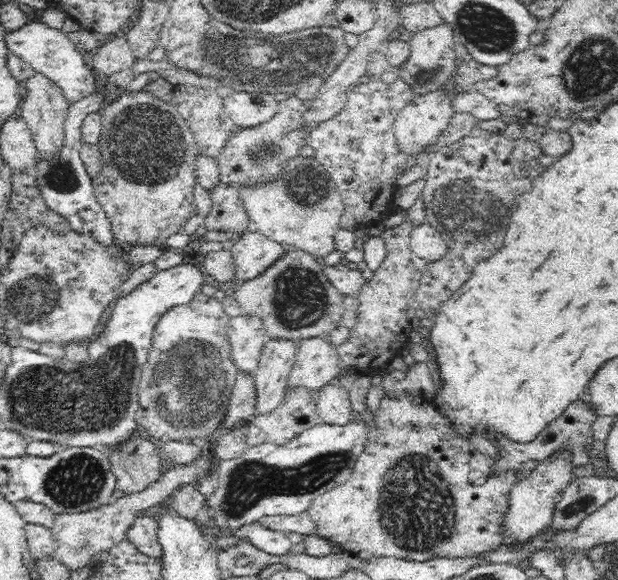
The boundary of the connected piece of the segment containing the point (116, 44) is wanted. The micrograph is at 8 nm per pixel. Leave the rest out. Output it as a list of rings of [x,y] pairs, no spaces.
[[[115,38],[112,41],[104,42],[97,53],[91,59],[91,67],[100,76],[111,75],[129,68],[135,59],[124,38]]]

